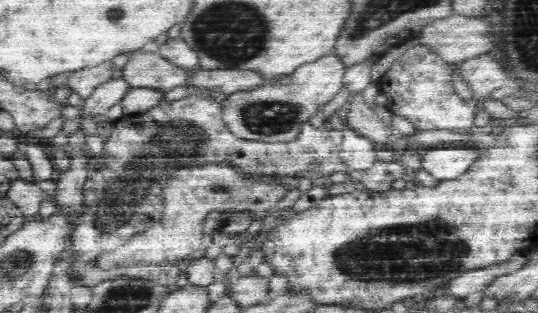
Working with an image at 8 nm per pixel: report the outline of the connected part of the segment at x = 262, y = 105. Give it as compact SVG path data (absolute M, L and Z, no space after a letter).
M325 55L321 59L299 66L297 70L286 77L273 81L263 82L254 89L240 90L227 95L226 100L220 103L220 119L226 128L237 139L254 140L260 142L289 142L299 138L302 127L309 122L309 118L319 113L338 94L343 87L341 82L343 72L346 70L342 63L332 57Z

